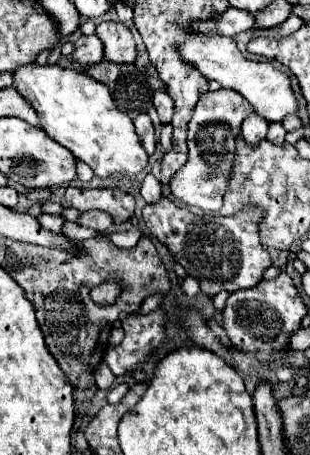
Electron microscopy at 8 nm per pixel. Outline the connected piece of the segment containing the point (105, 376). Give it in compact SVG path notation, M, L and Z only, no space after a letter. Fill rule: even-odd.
M102 361L100 365L98 365L98 369L96 369L96 375L94 375L94 379L96 379L96 385L98 385L98 389L110 389L112 385L114 385L114 373L110 373L110 367Z

